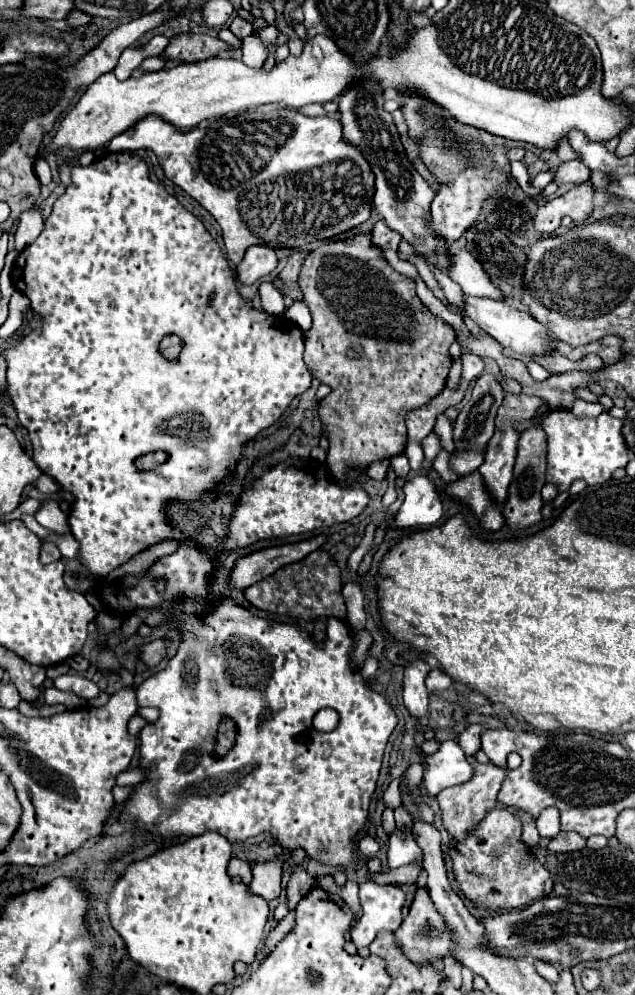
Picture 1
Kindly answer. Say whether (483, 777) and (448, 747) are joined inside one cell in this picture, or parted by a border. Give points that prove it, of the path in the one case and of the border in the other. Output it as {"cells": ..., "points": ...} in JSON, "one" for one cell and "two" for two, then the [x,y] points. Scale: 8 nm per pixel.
{"cells":"two","points":[[435,797],[446,788],[464,784],[464,782],[468,782],[468,780],[472,778],[472,766]]}

